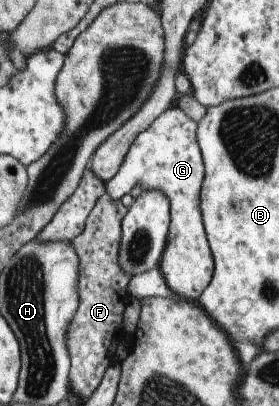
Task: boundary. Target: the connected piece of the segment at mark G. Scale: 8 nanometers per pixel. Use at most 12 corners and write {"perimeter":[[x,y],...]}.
{"perimeter":[[179,107],[136,136],[105,184],[170,202],[159,270],[196,302],[215,266],[200,207],[196,120]]}

